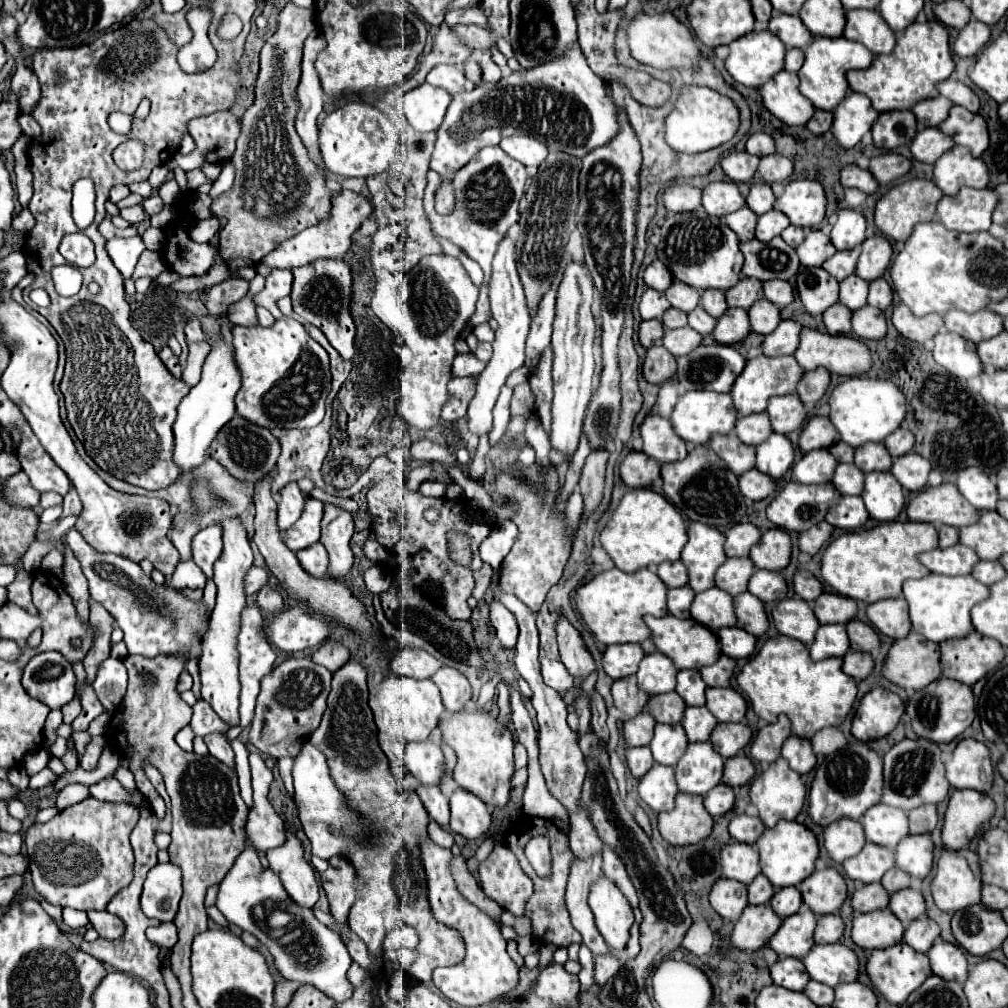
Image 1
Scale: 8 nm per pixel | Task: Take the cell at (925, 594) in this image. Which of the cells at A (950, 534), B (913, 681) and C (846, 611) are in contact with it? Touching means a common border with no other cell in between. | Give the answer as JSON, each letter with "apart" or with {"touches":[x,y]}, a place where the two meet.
{"A":"apart","B":{"touches":[924,637]},"C":"apart"}

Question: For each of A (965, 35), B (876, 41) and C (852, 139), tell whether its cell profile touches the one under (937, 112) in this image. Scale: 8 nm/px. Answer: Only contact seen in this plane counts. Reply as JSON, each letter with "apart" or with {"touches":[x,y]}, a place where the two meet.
{"A":"apart","B":"apart","C":"apart"}

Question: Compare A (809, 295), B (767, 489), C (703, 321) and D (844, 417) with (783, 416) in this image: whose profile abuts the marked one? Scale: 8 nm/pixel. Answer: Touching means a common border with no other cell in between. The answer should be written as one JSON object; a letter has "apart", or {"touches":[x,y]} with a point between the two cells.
{"A":"apart","B":"apart","C":"apart","D":"apart"}

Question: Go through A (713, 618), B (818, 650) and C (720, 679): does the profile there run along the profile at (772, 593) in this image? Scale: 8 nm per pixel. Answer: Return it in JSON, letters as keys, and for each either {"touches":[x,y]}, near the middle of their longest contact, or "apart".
{"A":"apart","B":"apart","C":"apart"}

